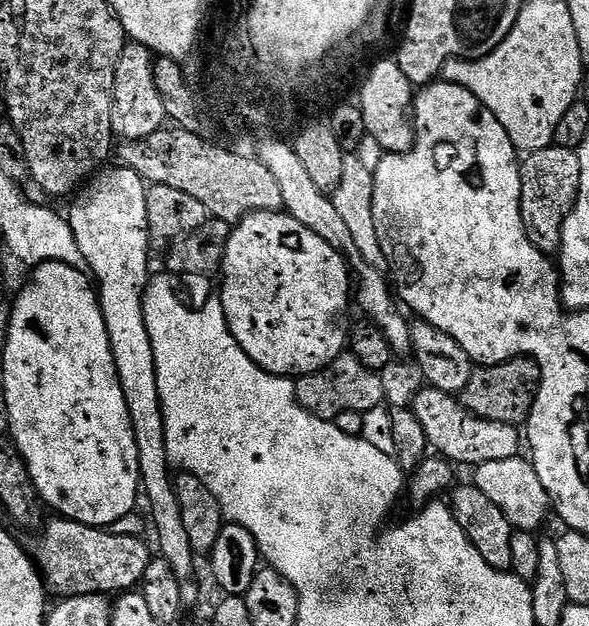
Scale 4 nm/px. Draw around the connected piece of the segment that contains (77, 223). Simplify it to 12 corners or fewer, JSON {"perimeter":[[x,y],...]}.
{"perimeter":[[103,167],[68,211],[96,281],[161,559],[198,600],[144,322],[148,185]]}

